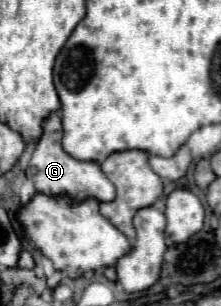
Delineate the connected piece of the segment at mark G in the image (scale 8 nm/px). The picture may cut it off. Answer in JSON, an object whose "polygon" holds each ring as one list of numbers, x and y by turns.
{"polygon":[[51,112,43,122,43,134,35,146,35,152,27,166,27,178,35,184,37,192,43,194,71,194,77,200,83,198,97,198,99,202,111,202,115,198,115,188,109,182,109,178,101,172,101,166,97,162,81,162,71,158,61,148,61,118,57,112]]}

